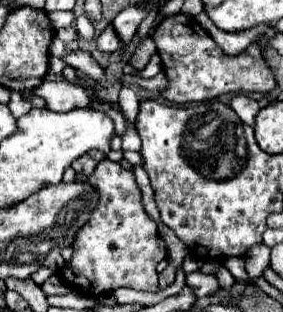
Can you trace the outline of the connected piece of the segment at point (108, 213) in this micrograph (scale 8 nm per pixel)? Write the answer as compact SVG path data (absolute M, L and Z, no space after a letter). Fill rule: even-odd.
M103 158L93 174L77 174L77 182L87 182L99 192L99 204L87 224L83 224L73 238L73 256L65 262L61 274L69 286L79 288L89 296L105 296L115 288L157 290L157 264L167 258L167 246L157 232L157 222L145 212L141 204L141 190L135 184L131 170L119 162Z

